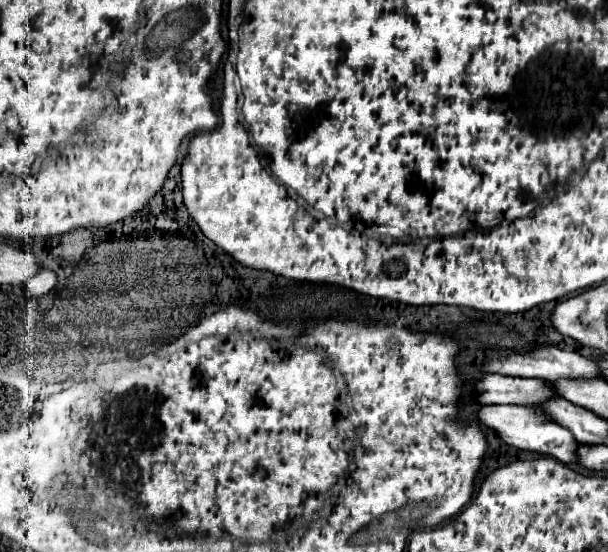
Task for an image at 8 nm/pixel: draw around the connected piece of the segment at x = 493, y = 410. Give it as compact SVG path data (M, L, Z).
M492 405L492 407L480 407L476 417L482 425L486 425L488 429L494 429L502 441L506 441L508 445L512 445L516 449L544 453L544 455L550 455L566 465L576 461L576 457L574 457L574 451L578 447L576 439L570 435L568 429L550 421L542 409L516 407L516 405Z

